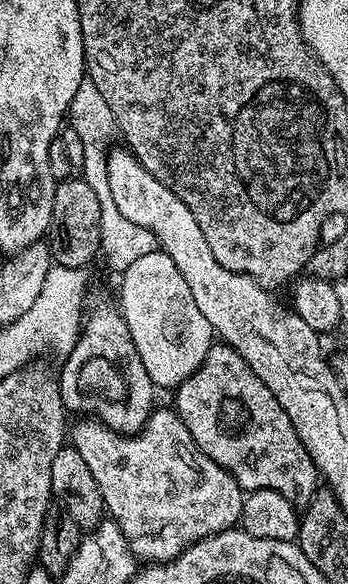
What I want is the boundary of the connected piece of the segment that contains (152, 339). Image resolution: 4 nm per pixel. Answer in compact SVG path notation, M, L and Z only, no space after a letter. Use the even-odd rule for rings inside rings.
M157 250L136 258L136 262L121 273L120 280L122 289L116 293L116 300L140 354L140 362L144 362L144 370L148 370L148 378L152 378L155 389L177 389L201 368L210 349L215 347L214 327L200 314L200 306L196 306L184 274L176 270L176 262L172 262L166 252Z

